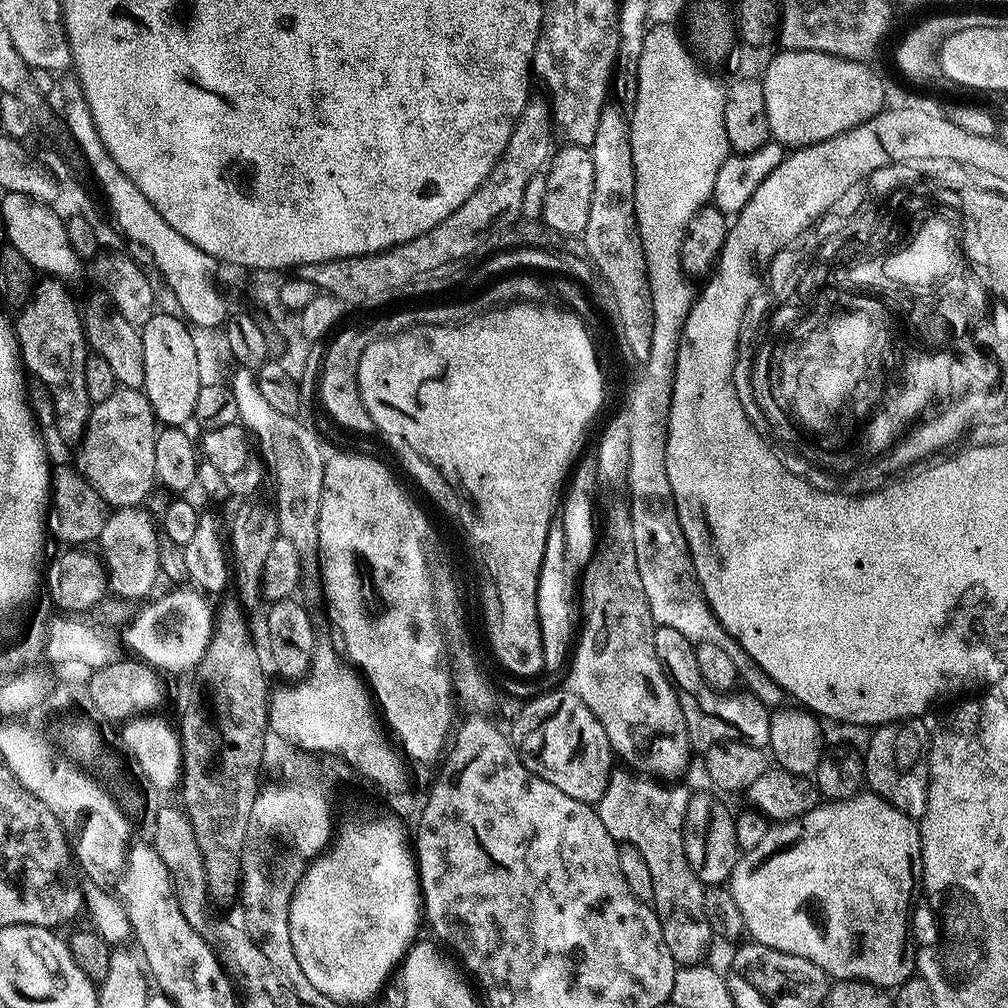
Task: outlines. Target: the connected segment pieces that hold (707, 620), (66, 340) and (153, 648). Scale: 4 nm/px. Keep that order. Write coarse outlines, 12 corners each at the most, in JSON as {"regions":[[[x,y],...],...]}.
{"regions":[[[630,440],[633,550],[652,620],[722,646],[769,710],[786,693],[706,602],[666,448]],[[59,278],[35,281],[14,331],[22,364],[79,445],[86,394],[82,312]],[[195,587],[135,611],[129,653],[165,675],[193,673],[216,612]]]}

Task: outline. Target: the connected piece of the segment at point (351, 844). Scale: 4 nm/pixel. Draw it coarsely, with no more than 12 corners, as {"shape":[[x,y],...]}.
{"shape":[[396,820],[356,828],[287,901],[317,990],[362,1001],[422,928]]}

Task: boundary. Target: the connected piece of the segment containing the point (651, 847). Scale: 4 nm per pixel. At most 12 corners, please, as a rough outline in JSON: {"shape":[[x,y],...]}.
{"shape":[[613,767],[596,813],[641,852],[677,965],[714,929],[684,849],[690,792]]}

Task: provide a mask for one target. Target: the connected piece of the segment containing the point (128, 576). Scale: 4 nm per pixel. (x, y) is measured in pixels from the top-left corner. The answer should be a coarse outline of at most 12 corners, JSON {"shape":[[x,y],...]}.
{"shape":[[143,507],[118,508],[98,556],[111,595],[153,595],[161,537]]}

